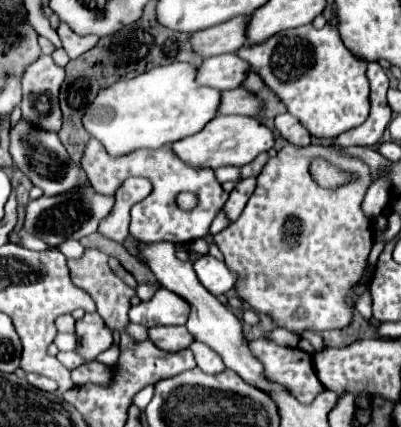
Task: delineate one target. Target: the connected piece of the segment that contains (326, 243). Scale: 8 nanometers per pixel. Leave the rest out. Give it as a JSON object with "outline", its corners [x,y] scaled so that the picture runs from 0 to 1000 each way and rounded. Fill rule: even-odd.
{"outline":[[[713,337],[683,370],[663,379],[658,398],[643,407],[638,445],[623,459],[599,511],[534,553],[534,567],[559,595],[564,623],[584,642],[594,642],[584,670],[589,689],[608,707],[618,707],[633,726],[673,740],[678,754],[688,754],[698,768],[738,787],[748,787],[763,773],[803,778],[868,763],[878,726],[858,712],[858,693],[878,670],[888,670],[903,637],[923,623],[918,595],[933,571],[928,520],[913,515],[913,506],[898,492],[918,436],[923,436],[923,412],[918,412],[918,389],[908,379],[843,365],[838,356],[823,356],[803,337],[788,342],[778,337],[763,347]],[[778,370],[818,370],[818,379],[838,379],[848,398],[868,398],[878,417],[838,445],[803,440],[773,407]]]}

